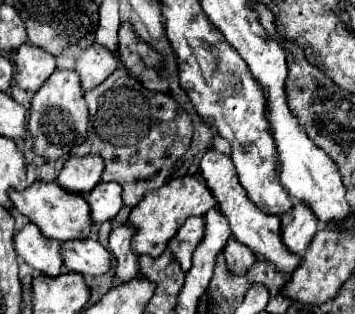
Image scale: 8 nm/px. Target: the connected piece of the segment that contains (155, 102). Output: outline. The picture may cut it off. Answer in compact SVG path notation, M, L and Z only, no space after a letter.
M117 68L97 88L85 92L89 104L89 136L81 146L71 150L71 156L99 154L105 160L105 182L119 182L123 186L123 202L133 208L151 188L163 186L177 160L187 152L193 136L189 114L169 96L145 90L123 68Z

